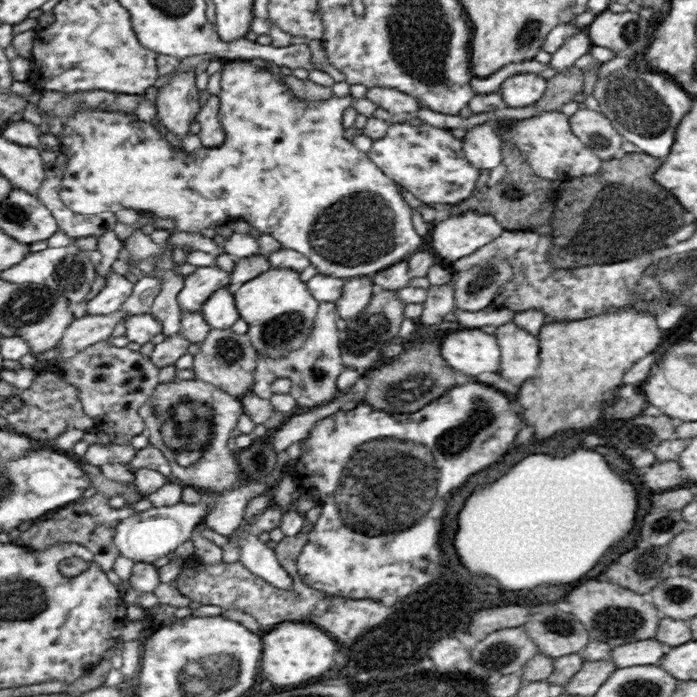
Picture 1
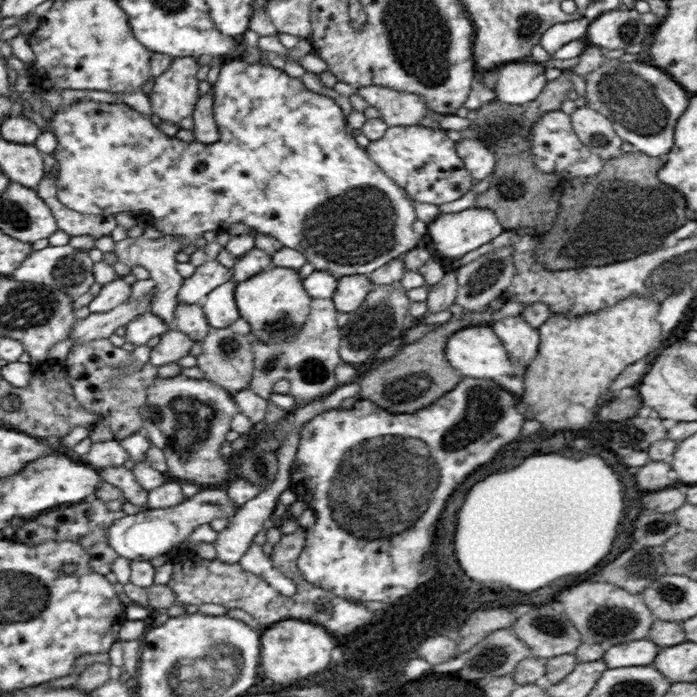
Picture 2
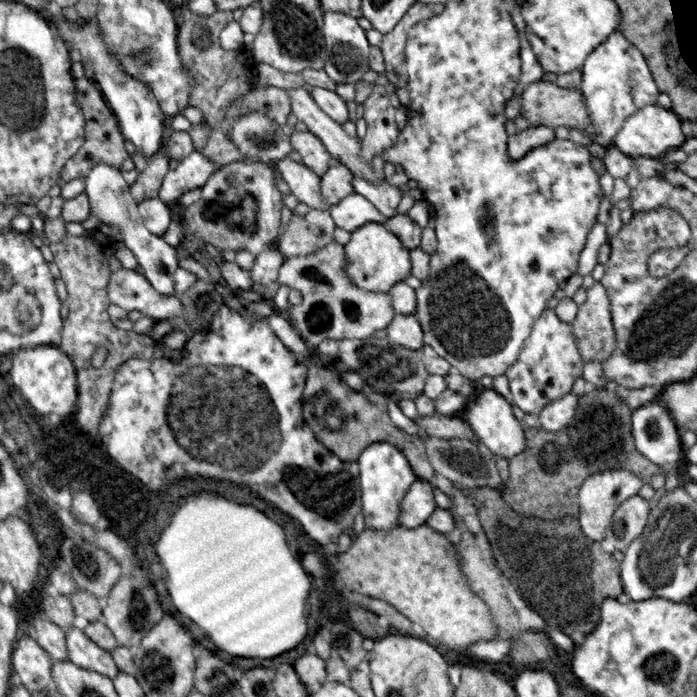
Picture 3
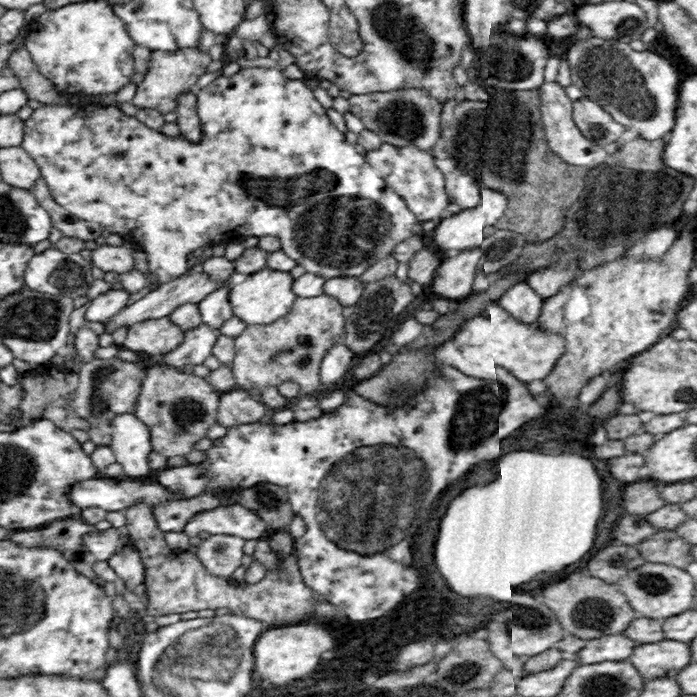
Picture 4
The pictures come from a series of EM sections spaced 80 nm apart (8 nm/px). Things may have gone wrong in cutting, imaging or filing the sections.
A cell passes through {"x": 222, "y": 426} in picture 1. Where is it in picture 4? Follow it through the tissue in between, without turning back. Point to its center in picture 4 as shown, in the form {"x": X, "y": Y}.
{"x": 180, "y": 408}

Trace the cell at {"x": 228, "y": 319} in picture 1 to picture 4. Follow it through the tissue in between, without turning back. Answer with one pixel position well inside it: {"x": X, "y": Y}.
{"x": 217, "y": 308}

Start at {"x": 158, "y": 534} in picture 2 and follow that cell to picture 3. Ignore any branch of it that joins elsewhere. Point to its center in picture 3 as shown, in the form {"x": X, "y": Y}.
{"x": 109, "y": 198}

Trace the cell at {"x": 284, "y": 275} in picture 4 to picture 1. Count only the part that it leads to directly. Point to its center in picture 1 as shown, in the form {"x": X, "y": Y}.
{"x": 281, "y": 312}

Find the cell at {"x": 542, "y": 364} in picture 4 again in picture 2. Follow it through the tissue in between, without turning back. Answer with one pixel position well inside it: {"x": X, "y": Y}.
{"x": 476, "y": 352}

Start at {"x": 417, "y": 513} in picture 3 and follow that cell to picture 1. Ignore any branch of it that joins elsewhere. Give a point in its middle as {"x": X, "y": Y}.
{"x": 521, "y": 350}

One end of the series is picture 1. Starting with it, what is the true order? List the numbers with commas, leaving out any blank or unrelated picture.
1, 2, 3, 4

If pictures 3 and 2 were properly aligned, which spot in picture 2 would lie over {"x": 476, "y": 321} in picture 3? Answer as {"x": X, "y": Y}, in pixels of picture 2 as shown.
{"x": 358, "y": 218}

